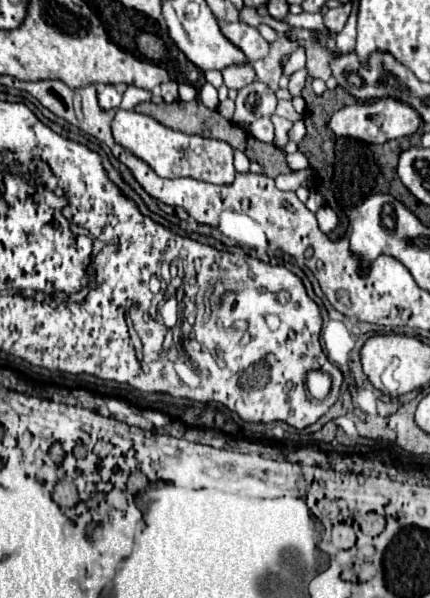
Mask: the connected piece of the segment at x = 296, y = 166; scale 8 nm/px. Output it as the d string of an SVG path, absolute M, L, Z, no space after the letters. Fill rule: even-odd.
M294 152L294 154L286 154L286 162L288 162L288 168L292 172L298 172L298 170L306 170L308 168L308 160L304 154L300 152Z

